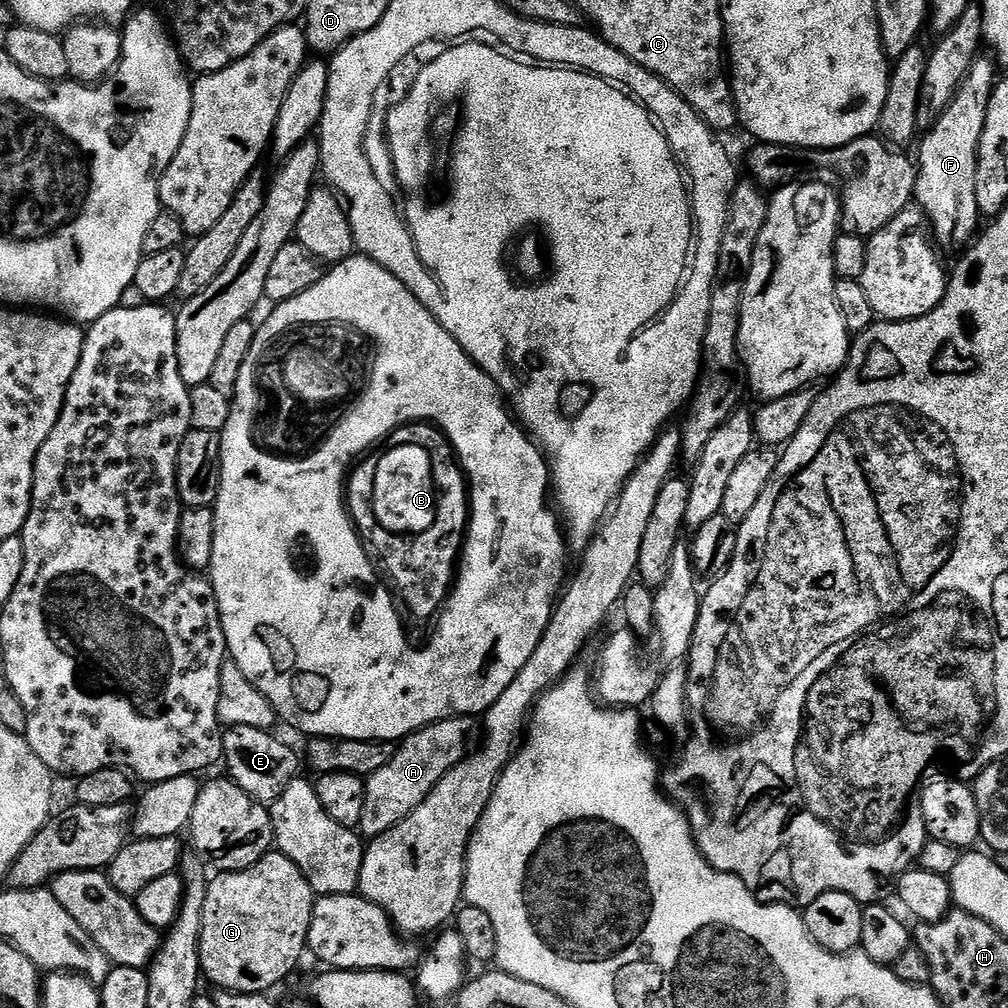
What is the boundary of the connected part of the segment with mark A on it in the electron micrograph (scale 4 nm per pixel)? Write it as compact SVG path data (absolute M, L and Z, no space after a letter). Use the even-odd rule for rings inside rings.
M453 716L451 720L439 720L428 728L418 730L413 736L407 736L399 741L398 747L393 751L390 762L382 766L375 774L367 777L364 789L366 790L366 803L363 807L362 822L359 833L364 838L375 838L386 834L394 826L398 826L442 782L442 778L458 762L469 755L468 743L478 736L478 720L475 716Z

